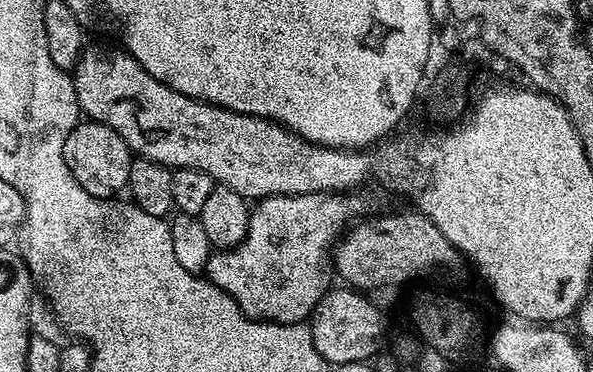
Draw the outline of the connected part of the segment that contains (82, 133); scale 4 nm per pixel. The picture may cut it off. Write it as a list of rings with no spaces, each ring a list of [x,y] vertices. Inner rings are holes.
[[[87,119],[74,125],[64,134],[62,143],[62,158],[65,159],[65,165],[69,167],[70,173],[77,181],[78,185],[86,191],[90,197],[99,200],[114,198],[114,194],[120,193],[126,188],[129,177],[129,167],[133,160],[131,149],[123,139],[111,127],[96,121]]]

